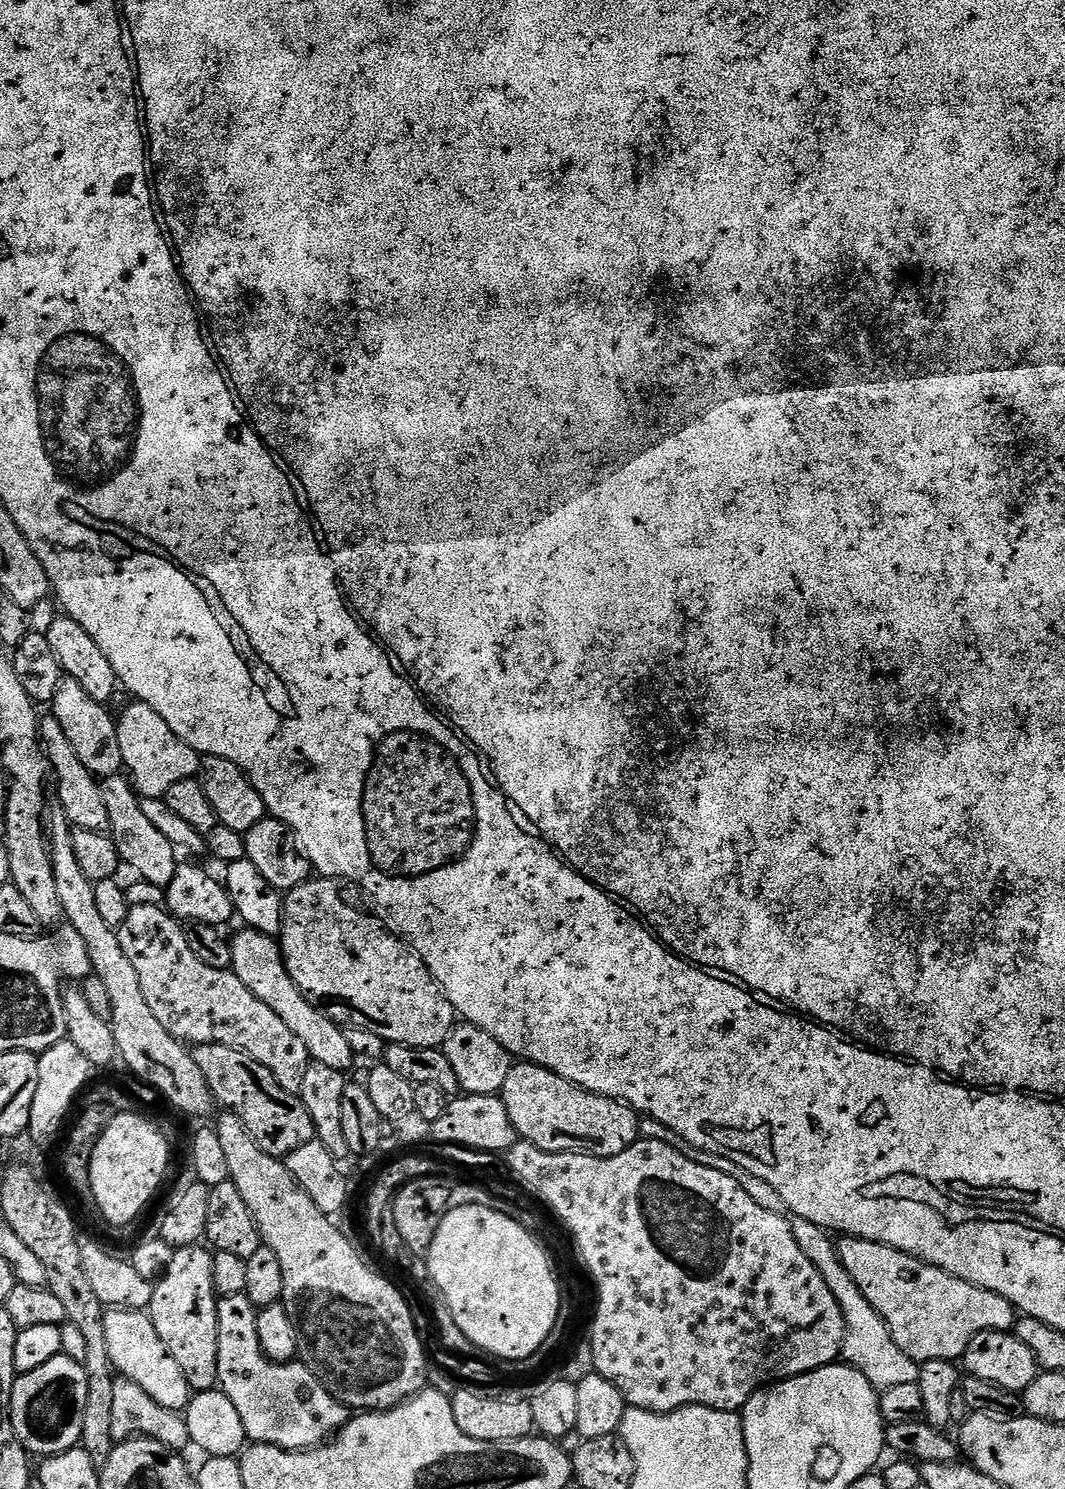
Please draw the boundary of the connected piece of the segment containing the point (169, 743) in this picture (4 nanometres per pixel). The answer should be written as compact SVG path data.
M133 701L117 721L119 745L133 787L143 799L161 799L178 782L193 779L202 768L202 758L182 742L149 704Z

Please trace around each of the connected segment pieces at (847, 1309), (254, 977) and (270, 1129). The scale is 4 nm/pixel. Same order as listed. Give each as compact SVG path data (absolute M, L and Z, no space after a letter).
M789 1215L788 1221L790 1230L794 1230L794 1239L798 1242L798 1246L802 1246L802 1254L806 1254L806 1258L810 1258L810 1262L814 1262L814 1266L818 1270L818 1274L822 1274L826 1286L830 1286L830 1294L834 1294L834 1298L838 1298L838 1306L842 1310L842 1318L846 1322L843 1363L850 1368L857 1368L878 1390L890 1386L917 1383L920 1379L920 1364L911 1360L900 1349L898 1342L894 1342L894 1338L890 1334L886 1322L878 1314L878 1310L874 1310L874 1306L870 1306L870 1302L866 1302L866 1294L862 1294L862 1290L858 1290L858 1282L854 1282L854 1278L850 1278L850 1274L846 1274L846 1266L842 1266L840 1253L833 1237L825 1229L814 1226L814 1222L806 1222L806 1218Z
M252 928L240 930L236 937L231 937L230 943L231 971L235 972L238 978L242 978L242 982L246 982L246 990L266 1002L266 1006L270 1006L270 1010L274 1010L274 1014L278 1014L278 1018L282 1018L282 1022L286 1022L286 1026L290 1026L290 1030L294 1030L294 1034L298 1034L298 1038L306 1042L306 1050L315 1063L330 1066L330 1070L351 1073L352 1063L357 1063L358 1057L350 1042L346 1042L344 1028L329 1016L325 1016L315 1004L308 1001L307 996L300 993L300 988L286 970L279 943L273 937L255 932Z
M197 1044L191 1049L191 1053L194 1062L198 1062L198 1070L202 1070L202 1078L206 1078L215 1103L225 1104L223 1107L237 1116L244 1125L244 1129L254 1138L254 1142L258 1142L258 1146L266 1150L266 1154L277 1158L287 1158L294 1150L298 1150L298 1146L306 1146L306 1142L316 1139L316 1127L314 1118L310 1118L310 1110L306 1110L306 1106L300 1101L297 1093L282 1090L278 1078L274 1078L274 1074L266 1070L262 1062L250 1058L250 1054L242 1050L234 1050L230 1046L217 1044Z

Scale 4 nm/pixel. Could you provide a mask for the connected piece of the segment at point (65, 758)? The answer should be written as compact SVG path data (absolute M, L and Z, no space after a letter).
M45 715L39 721L39 737L46 745L48 758L53 763L54 788L56 784L56 796L60 799L59 811L67 818L73 829L107 833L108 811L106 798L100 789L101 781L93 776L90 770L86 770L86 766L82 766L82 758L78 758L70 738L66 738L62 722L58 722L58 718L54 715Z

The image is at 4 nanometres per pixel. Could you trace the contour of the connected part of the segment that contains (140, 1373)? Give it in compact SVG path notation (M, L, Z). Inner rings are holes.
M113 1308L105 1311L106 1350L110 1350L110 1362L123 1379L138 1382L158 1406L164 1406L171 1412L183 1413L193 1398L193 1390L186 1382L186 1374L174 1358L170 1358L170 1350L158 1338L158 1330L154 1330L154 1322L147 1311L132 1312L128 1308Z

